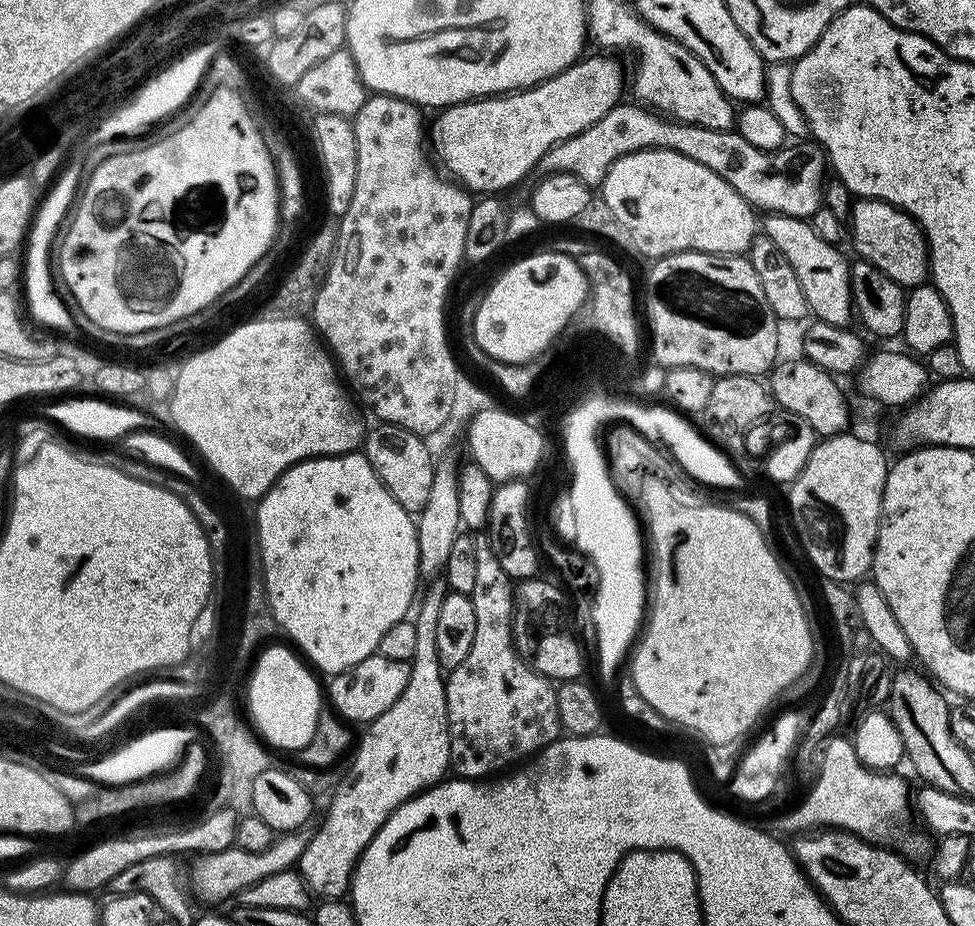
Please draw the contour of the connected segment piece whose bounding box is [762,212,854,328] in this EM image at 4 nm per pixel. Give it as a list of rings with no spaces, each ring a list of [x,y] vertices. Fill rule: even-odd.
[[[769,212],[762,220],[762,234],[770,238],[770,242],[786,254],[786,262],[794,266],[794,274],[798,274],[798,282],[806,294],[809,313],[830,326],[849,327],[854,320],[849,257],[844,257],[837,245],[820,238],[814,226],[802,218]]]

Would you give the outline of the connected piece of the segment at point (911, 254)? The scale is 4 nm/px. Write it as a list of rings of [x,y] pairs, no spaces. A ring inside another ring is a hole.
[[[860,198],[852,205],[851,220],[850,242],[852,238],[852,244],[856,247],[855,255],[859,259],[878,266],[886,278],[894,278],[894,282],[905,290],[914,289],[929,279],[928,240],[910,214],[881,200]]]

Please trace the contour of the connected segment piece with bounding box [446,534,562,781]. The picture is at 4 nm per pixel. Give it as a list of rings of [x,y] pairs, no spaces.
[[[484,534],[473,537],[477,564],[476,583],[471,593],[475,634],[467,660],[455,665],[452,673],[449,671],[446,676],[448,729],[452,735],[451,767],[455,771],[457,768],[461,777],[475,781],[503,773],[535,757],[553,744],[562,732],[553,681],[526,663],[516,650],[511,631],[500,633],[496,629],[493,612],[496,608],[498,554],[489,538],[480,535]]]

